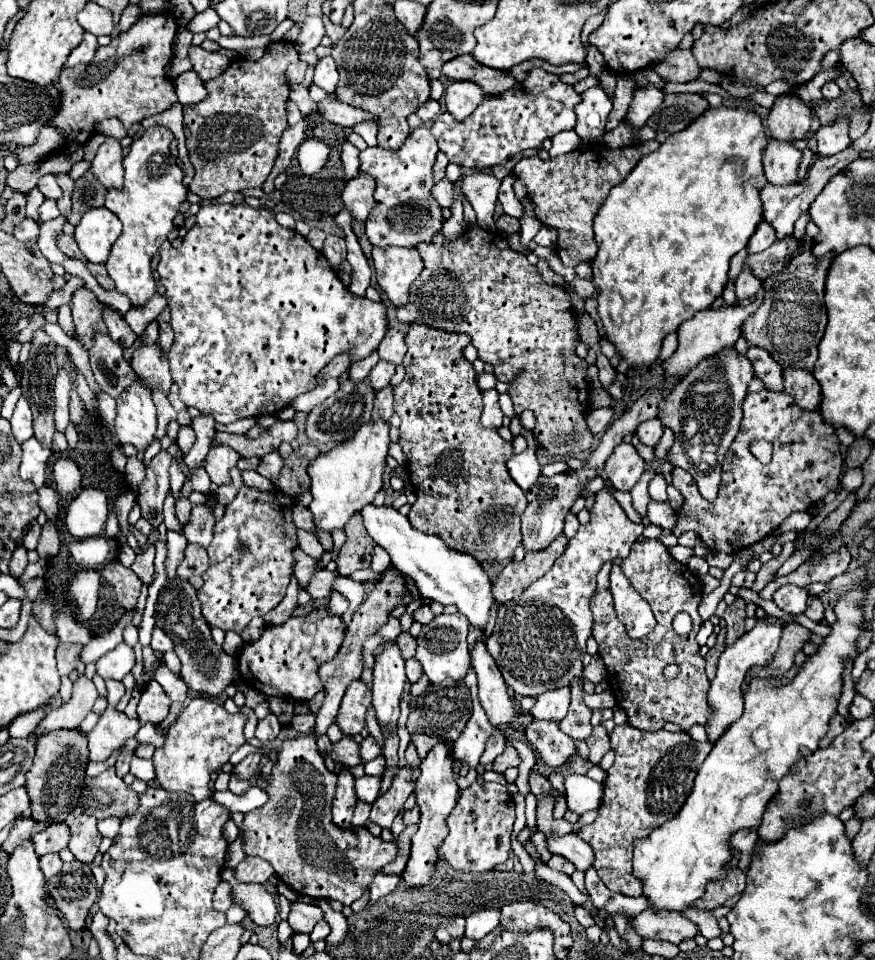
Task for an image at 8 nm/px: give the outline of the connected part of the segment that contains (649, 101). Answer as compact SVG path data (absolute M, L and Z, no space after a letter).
M653 84L639 88L639 92L633 94L633 102L627 112L627 124L643 126L647 122L647 118L655 112L655 108L659 108L659 104L663 104L663 100L665 100L663 88L657 88Z

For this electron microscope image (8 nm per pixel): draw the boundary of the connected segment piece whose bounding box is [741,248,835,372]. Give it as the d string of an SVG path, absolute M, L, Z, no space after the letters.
M811 248L803 250L785 272L777 272L765 280L765 296L757 312L747 318L741 326L741 332L749 344L763 346L771 358L781 368L805 368L813 370L813 360L817 360L817 344L825 332L827 312L823 300L823 284L833 260L833 252L823 256L823 260L811 258Z

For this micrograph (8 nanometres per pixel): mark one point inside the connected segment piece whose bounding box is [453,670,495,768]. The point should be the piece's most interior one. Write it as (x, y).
(469, 748)

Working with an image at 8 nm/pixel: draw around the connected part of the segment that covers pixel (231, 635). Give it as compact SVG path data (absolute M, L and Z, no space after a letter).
M227 632L227 634L225 634L223 650L225 650L229 656L237 658L237 656L239 656L239 652L243 650L243 646L245 646L245 642L243 642L243 638L241 638L237 632Z

